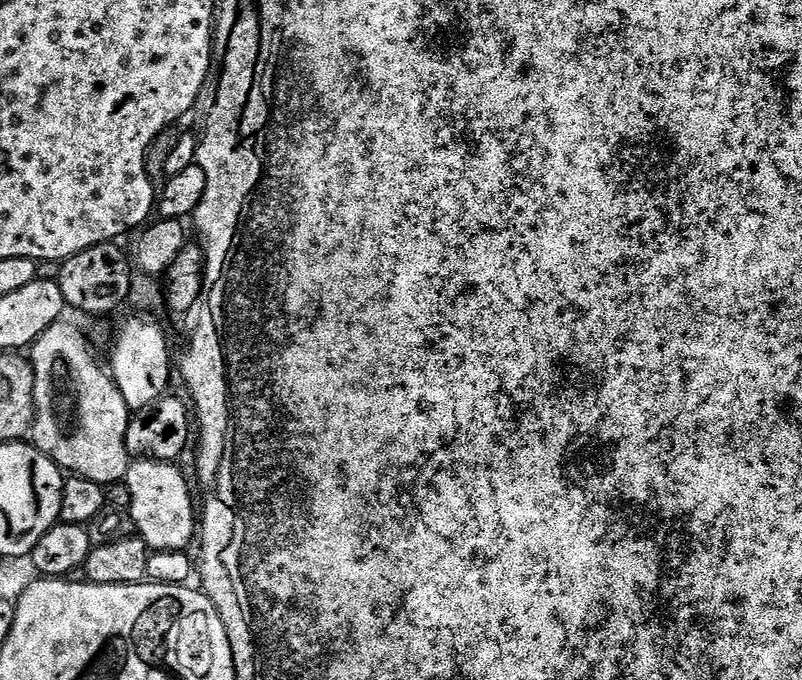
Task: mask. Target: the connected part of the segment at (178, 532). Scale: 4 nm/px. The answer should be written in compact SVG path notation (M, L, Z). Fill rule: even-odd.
M147 458L137 459L135 462L129 463L128 465L128 474L126 477L126 485L128 484L128 500L132 503L132 508L130 507L130 515L132 521L136 524L136 532L138 536L145 541L148 548L151 549L153 553L158 552L184 552L188 547L187 544L193 543L194 537L198 532L198 516L194 511L194 504L192 508L192 492L188 489L188 480L183 476L182 473L176 469L177 465L175 463L169 462L167 460L149 460Z

